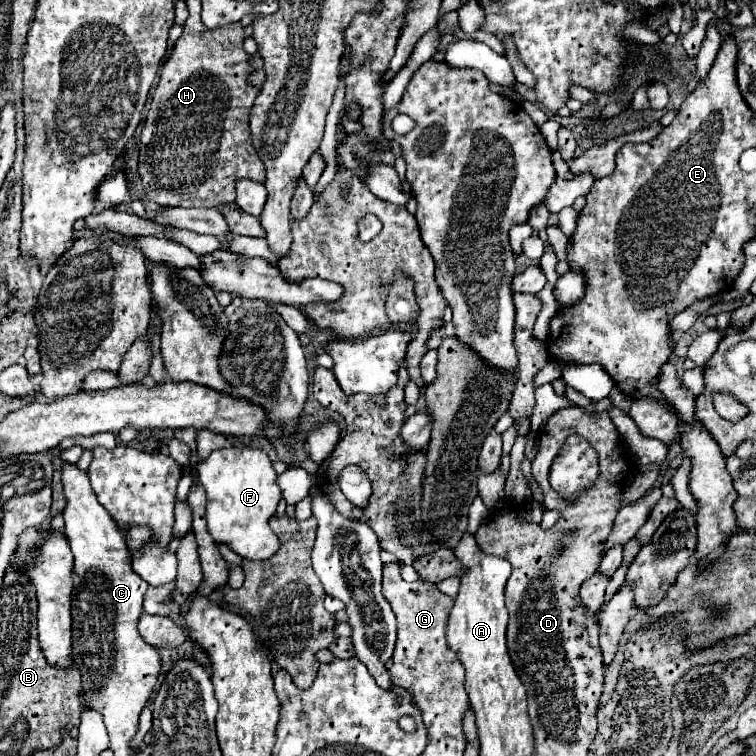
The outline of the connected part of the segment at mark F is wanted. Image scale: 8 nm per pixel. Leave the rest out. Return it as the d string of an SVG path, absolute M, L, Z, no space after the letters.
M245 446L245 448L223 448L215 450L209 458L199 462L195 466L199 482L207 490L207 528L209 534L217 544L225 544L229 550L239 554L241 558L247 560L267 560L279 550L279 538L275 532L269 528L269 518L275 514L277 502L281 498L281 490L275 484L275 470L271 466L271 460L267 452Z

